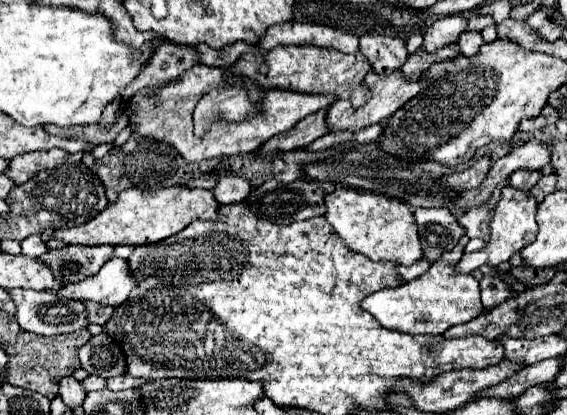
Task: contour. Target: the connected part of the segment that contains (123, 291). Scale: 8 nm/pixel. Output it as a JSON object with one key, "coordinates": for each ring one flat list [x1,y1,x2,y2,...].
{"coordinates":[[111,258,109,264,105,264,97,272,97,276,91,276,89,280,83,282,67,284,57,294,73,300,91,300,97,304,121,306,135,286,137,280,129,270,127,260]]}

